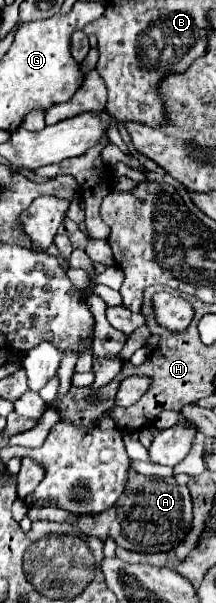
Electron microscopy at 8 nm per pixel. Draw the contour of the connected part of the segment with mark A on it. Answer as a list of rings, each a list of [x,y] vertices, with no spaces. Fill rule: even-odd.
[[[131,472],[125,494],[117,500],[117,504],[103,514],[91,514],[91,518],[93,526],[85,534],[97,536],[103,542],[109,536],[117,546],[131,552],[157,554],[177,548],[177,544],[181,544],[181,540],[189,534],[193,522],[193,504],[187,486],[177,484],[173,476],[147,478]]]

